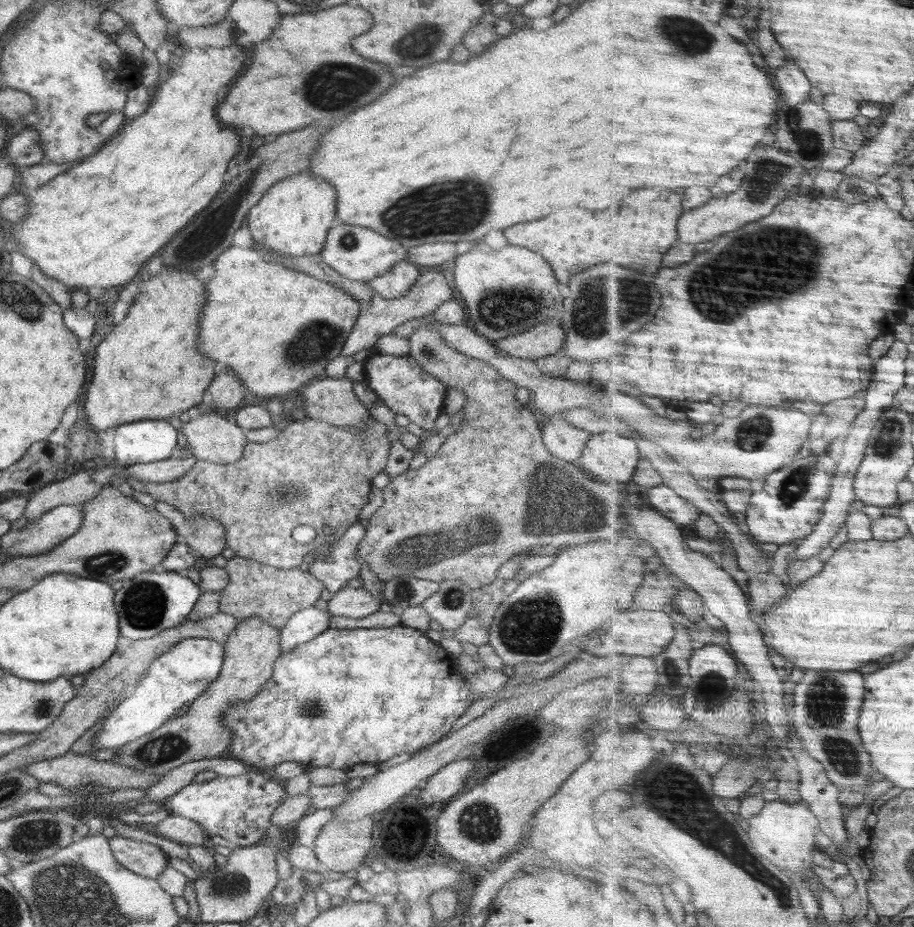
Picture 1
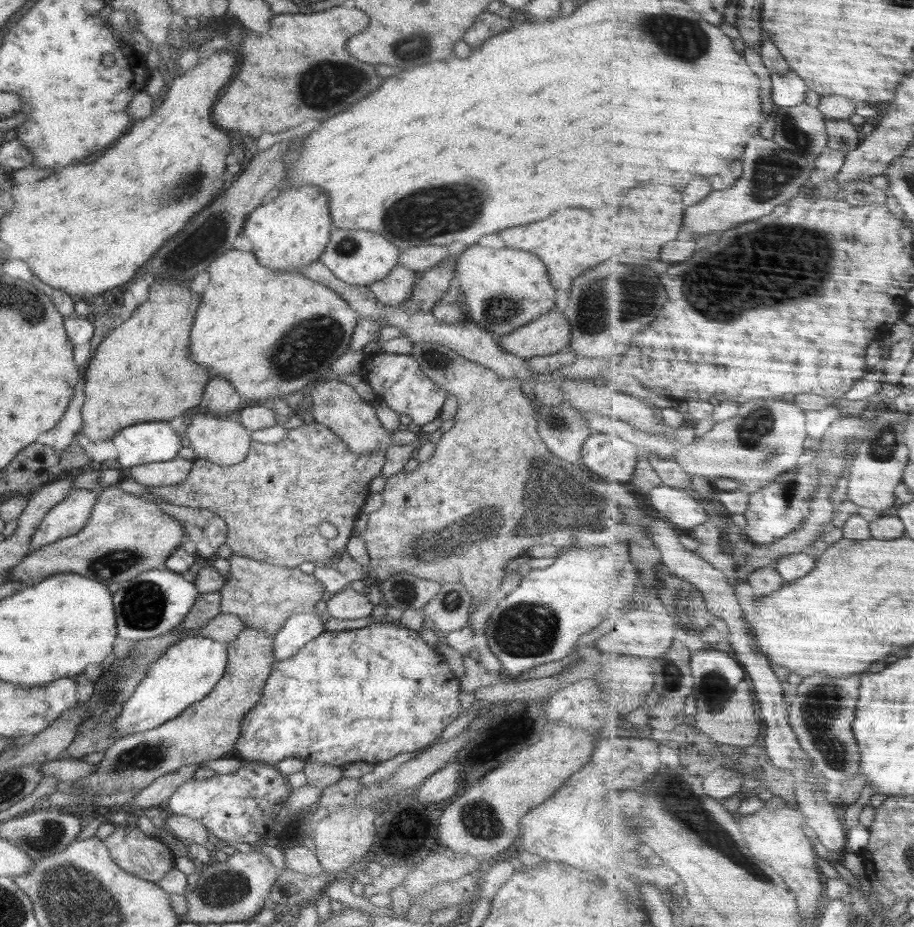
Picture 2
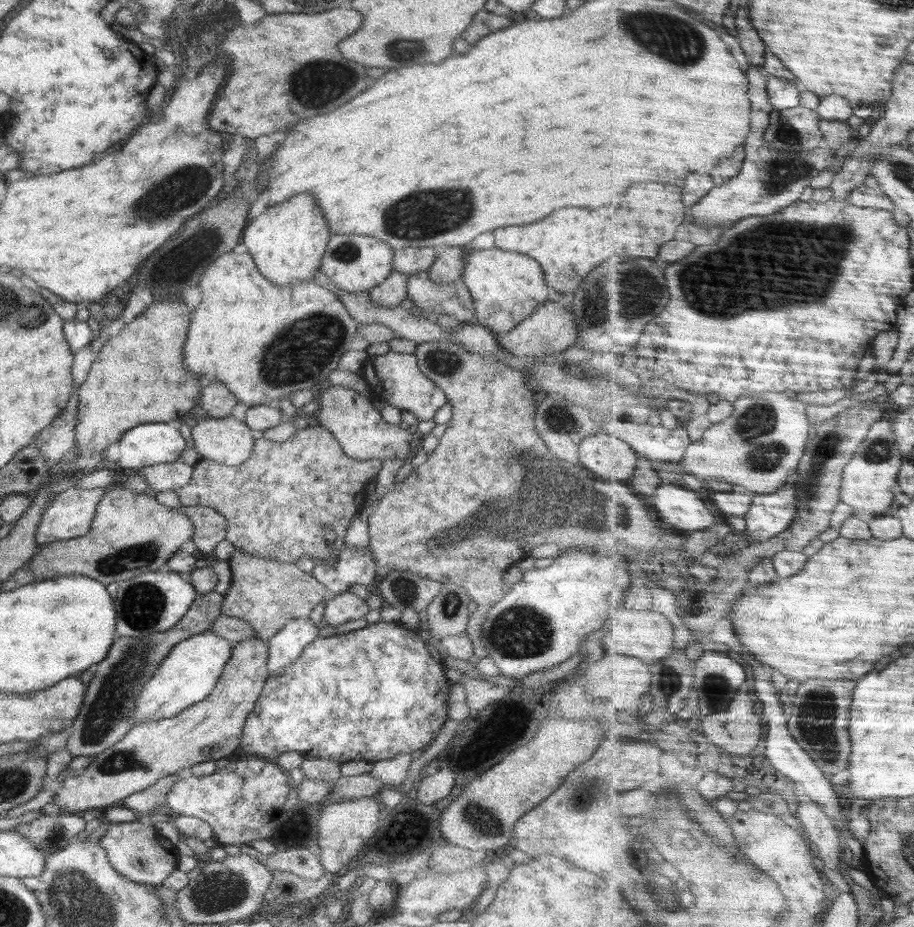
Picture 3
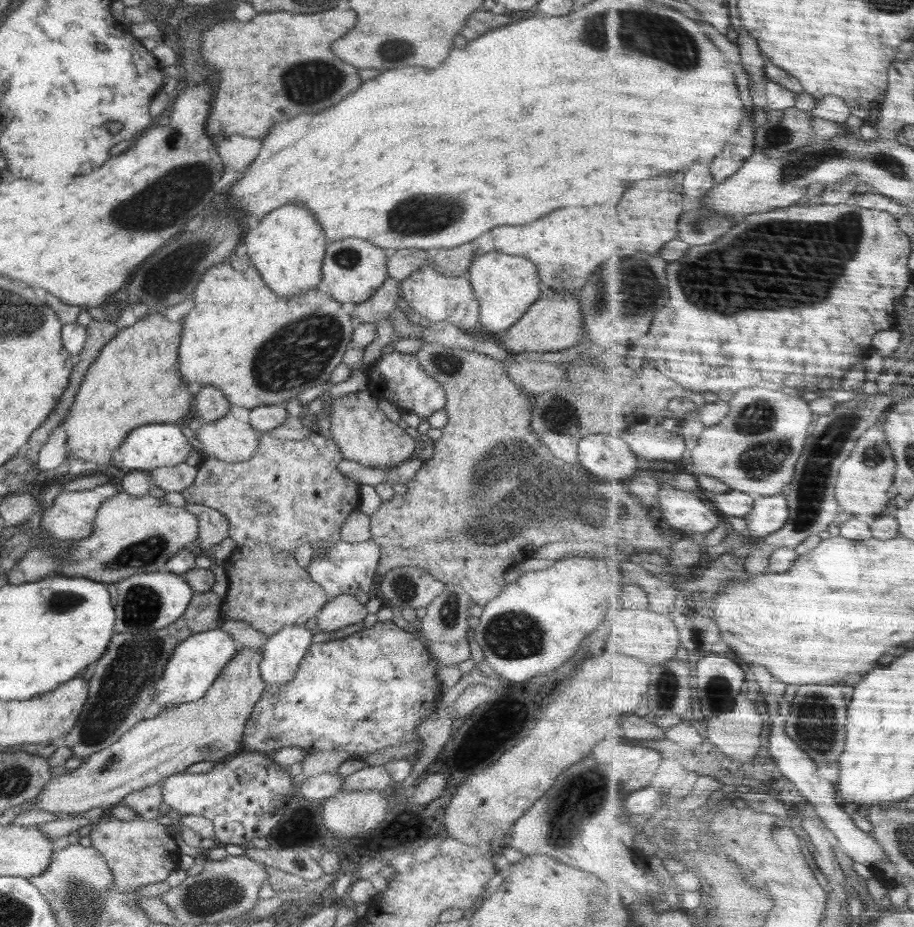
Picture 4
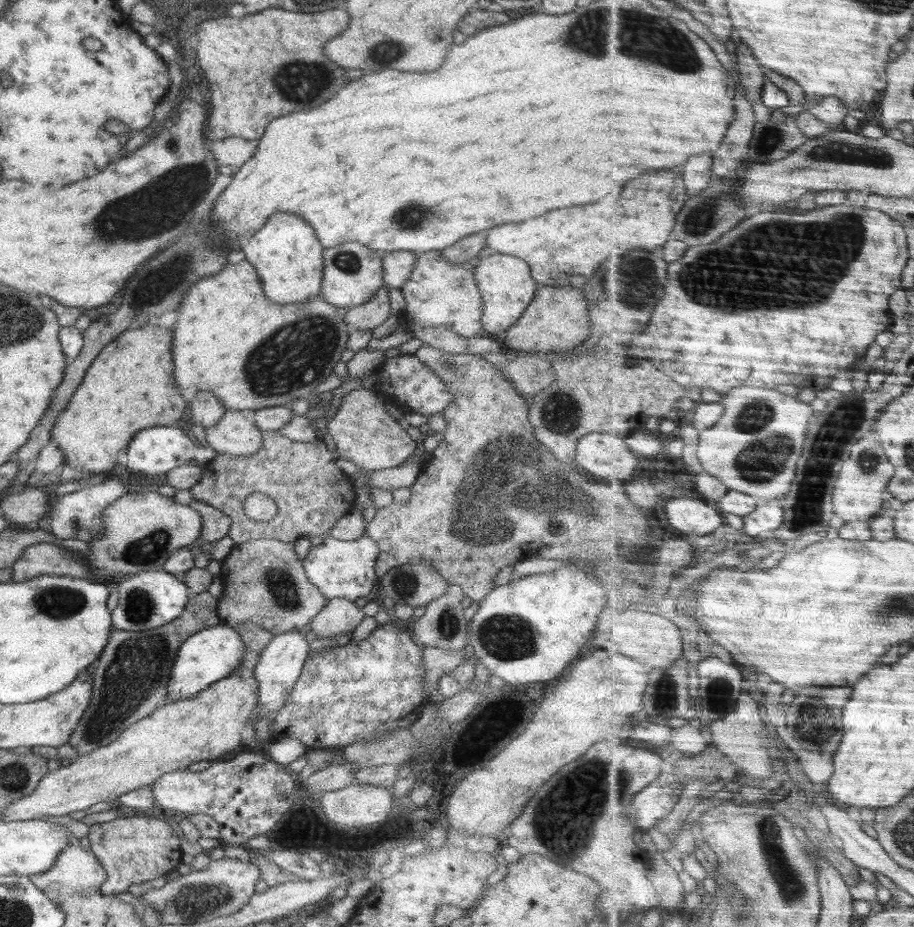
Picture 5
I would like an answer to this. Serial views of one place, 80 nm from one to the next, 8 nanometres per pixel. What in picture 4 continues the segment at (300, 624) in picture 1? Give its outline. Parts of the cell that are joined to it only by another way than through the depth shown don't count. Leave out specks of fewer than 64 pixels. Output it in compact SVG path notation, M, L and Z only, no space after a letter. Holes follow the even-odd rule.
M286 625L268 636L261 653L261 677L271 693L279 693L294 678L299 662L313 643L311 630L304 625Z

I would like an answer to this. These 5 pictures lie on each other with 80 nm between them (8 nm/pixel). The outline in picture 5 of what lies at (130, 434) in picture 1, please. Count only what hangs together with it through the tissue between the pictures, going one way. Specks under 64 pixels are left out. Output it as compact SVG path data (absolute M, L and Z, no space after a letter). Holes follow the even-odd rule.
M155 426L134 434L132 442L126 448L126 467L130 472L146 477L151 482L154 476L166 474L166 472L189 464L191 461L197 462L197 466L204 468L216 456L218 453L211 447L204 448L201 445L193 444L182 429L173 426Z

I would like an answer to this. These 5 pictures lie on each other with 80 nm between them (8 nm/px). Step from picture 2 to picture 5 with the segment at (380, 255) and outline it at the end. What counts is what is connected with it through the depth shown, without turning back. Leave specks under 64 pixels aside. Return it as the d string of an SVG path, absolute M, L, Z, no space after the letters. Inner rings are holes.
M347 242L323 251L321 294L326 302L339 309L368 302L384 284L381 253L359 242Z

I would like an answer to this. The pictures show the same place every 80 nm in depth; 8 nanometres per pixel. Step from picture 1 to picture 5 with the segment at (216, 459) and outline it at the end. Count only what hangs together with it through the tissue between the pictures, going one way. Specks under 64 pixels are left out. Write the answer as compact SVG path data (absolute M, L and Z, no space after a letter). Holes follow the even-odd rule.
M228 409L224 416L210 428L206 428L206 441L216 453L225 453L226 455L248 457L254 455L262 448L262 430L246 419L240 411Z

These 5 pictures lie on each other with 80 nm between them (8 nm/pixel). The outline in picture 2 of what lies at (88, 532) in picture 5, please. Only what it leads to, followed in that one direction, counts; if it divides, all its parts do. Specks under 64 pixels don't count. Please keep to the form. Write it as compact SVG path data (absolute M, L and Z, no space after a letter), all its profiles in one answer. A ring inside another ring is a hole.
M99 488L70 490L70 495L44 516L36 532L31 536L29 542L31 552L80 532L90 519L98 496Z

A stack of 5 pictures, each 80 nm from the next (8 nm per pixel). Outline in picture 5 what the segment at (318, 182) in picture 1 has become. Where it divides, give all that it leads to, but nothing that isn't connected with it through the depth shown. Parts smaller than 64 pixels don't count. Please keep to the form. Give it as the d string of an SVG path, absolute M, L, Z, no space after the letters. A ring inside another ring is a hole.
M286 211L277 212L267 218L262 230L251 236L241 236L240 248L246 254L245 259L256 269L264 294L278 304L294 304L307 301L309 298L318 297L321 294L323 281L323 251L325 248L318 240L314 230L310 230L310 224L304 222L296 214L288 214Z

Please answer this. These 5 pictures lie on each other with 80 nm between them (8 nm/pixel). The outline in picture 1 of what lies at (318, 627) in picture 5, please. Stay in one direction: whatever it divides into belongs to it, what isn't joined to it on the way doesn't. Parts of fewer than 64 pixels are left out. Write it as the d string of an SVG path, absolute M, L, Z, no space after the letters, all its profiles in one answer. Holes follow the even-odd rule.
M345 587L327 600L328 612L331 615L348 618L364 618L380 608L381 600L364 588Z

